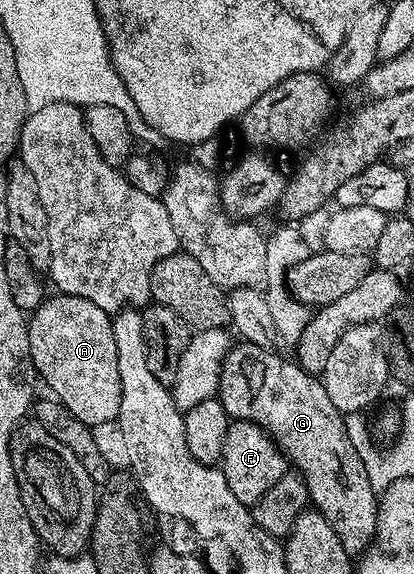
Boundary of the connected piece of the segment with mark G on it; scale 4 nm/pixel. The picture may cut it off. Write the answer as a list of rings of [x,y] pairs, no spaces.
[[[254,343],[238,344],[230,346],[221,365],[219,398],[223,409],[230,420],[251,421],[276,441],[286,460],[305,479],[312,506],[327,517],[327,525],[335,529],[343,549],[350,557],[364,555],[377,531],[379,495],[371,485],[371,477],[367,477],[363,457],[347,437],[345,415],[335,409],[320,378],[309,375],[297,362],[288,363]]]

